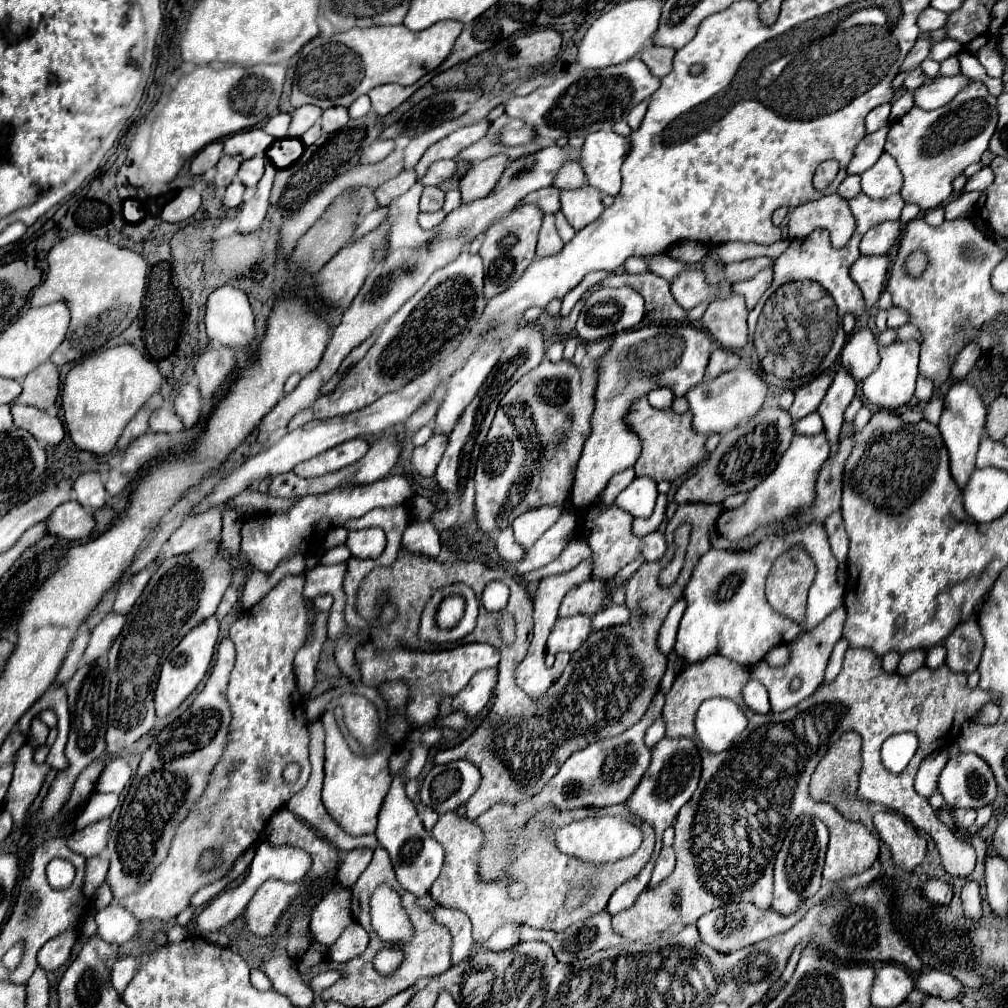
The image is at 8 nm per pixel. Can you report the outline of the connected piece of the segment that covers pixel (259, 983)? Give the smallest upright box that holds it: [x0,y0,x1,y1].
[251,969,271,991]

